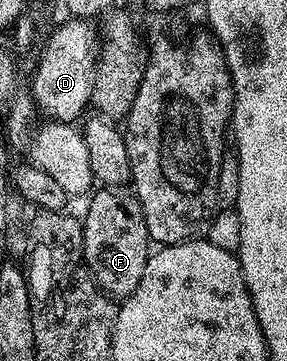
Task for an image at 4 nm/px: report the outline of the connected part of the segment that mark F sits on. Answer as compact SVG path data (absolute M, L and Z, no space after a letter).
M105 184L94 189L89 200L89 207L83 213L85 264L106 294L117 300L127 299L135 288L139 288L139 279L151 253L143 208L132 189L117 184Z

